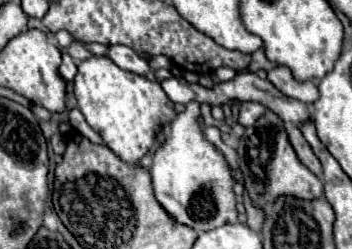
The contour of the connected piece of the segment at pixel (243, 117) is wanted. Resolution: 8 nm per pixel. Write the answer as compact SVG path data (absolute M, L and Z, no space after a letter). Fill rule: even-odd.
M242 102L238 122L242 126L252 126L258 118L262 118L264 112L266 112L266 108L262 104L258 104L258 102Z

